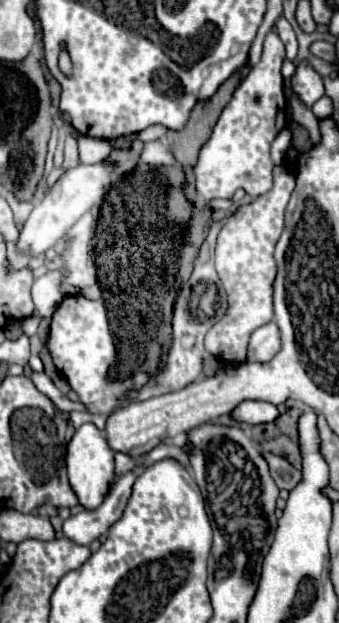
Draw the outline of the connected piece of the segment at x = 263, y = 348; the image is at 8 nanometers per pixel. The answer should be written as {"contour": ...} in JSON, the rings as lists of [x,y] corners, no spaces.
{"contour":[[[275,321],[253,331],[247,351],[247,361],[271,361],[281,349],[281,333]]]}

